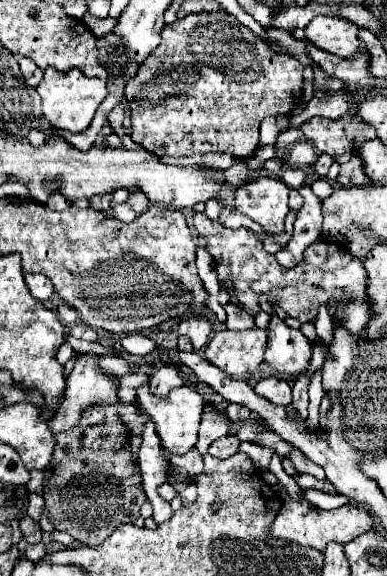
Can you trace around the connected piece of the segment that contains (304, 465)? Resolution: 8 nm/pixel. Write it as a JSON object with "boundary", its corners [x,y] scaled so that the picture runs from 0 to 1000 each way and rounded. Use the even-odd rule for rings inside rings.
{"boundary":[[[765,783],[765,790],[755,790],[755,797],[749,797],[760,807],[765,807],[765,814],[780,821],[801,821],[801,825],[811,825],[817,832],[837,832],[842,825],[837,825],[837,818],[832,818],[832,811],[822,811],[822,807],[811,807],[791,790],[780,793],[775,790],[775,783]]]}

